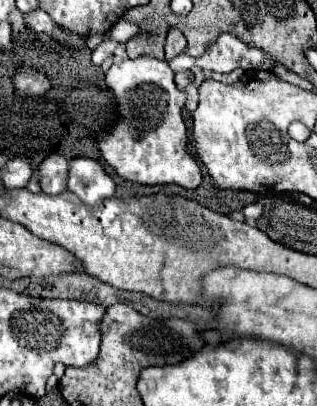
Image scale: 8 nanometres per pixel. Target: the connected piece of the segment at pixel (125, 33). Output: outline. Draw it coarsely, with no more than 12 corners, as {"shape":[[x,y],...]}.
{"shape":[[121,17],[111,27],[111,39],[125,43],[139,25]]}

